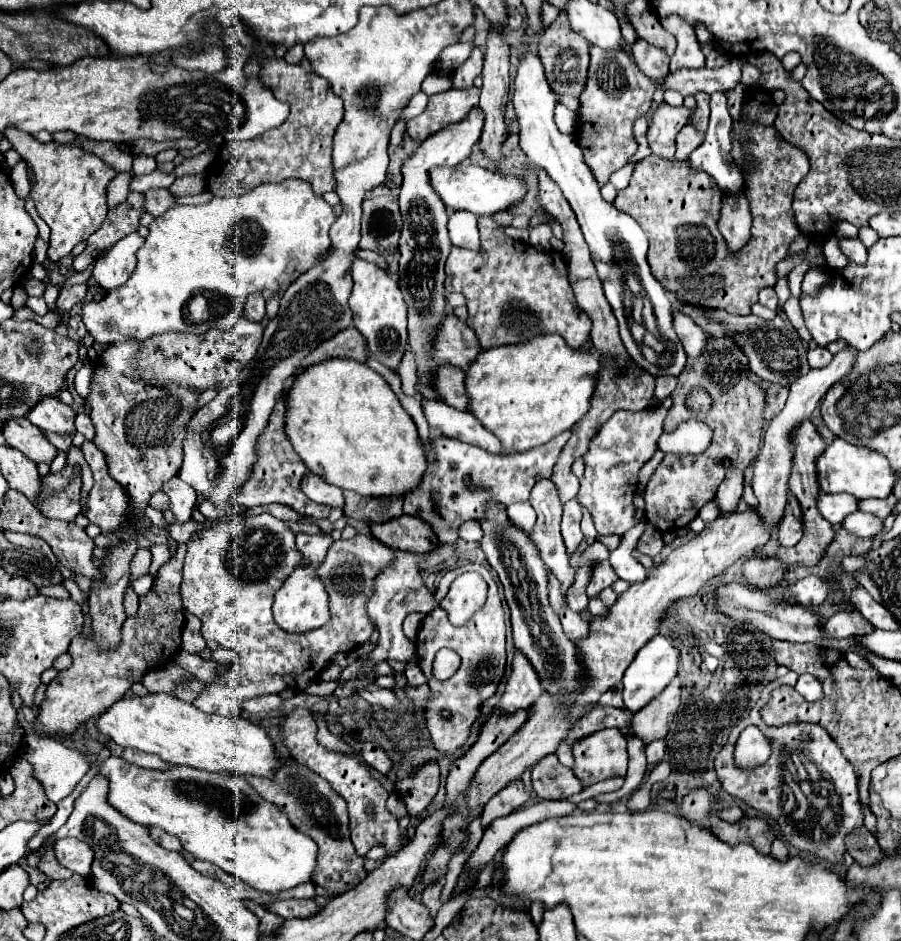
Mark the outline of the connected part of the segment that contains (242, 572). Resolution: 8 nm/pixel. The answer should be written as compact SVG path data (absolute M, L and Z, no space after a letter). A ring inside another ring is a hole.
M269 513L248 516L246 520L202 528L188 542L180 588L182 604L186 608L185 626L200 633L202 620L202 636L206 640L214 640L238 654L238 662L224 670L220 678L206 684L206 690L194 700L194 706L202 712L240 716L246 700L278 694L284 688L302 690L308 686L310 676L318 676L330 664L334 654L360 648L374 632L364 604L372 594L376 574L392 562L394 552L366 534L356 534L350 540L334 540L318 570L330 594L332 620L322 628L302 634L290 634L276 626L270 616L274 594L302 562L295 534L281 521ZM274 534L278 544L276 552Z

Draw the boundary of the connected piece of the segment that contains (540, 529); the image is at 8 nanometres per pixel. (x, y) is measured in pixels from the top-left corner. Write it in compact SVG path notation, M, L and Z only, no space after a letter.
M540 480L530 494L530 504L538 514L534 526L534 540L542 550L544 564L560 578L562 594L566 594L568 586L574 582L574 570L568 560L566 546L560 536L560 516L562 516L562 502L556 494L556 486L550 480Z

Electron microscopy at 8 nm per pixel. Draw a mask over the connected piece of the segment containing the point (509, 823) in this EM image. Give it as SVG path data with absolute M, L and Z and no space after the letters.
M538 802L538 804L532 804L532 806L526 806L522 810L516 810L508 816L502 816L502 818L496 818L486 830L484 830L484 836L482 836L482 842L478 844L478 848L470 854L470 858L466 860L466 868L468 870L484 870L484 866L498 854L498 850L502 846L506 846L510 842L510 838L534 824L534 822L540 822L544 818L552 818L552 816L568 816L576 810L576 804L572 802Z

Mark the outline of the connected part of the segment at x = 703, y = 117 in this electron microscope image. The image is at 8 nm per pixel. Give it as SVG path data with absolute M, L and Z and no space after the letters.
M704 92L696 94L698 108L692 112L692 118L688 118L688 124L692 124L692 126L708 126L708 116L710 116L708 100L710 100L708 94L704 94Z

